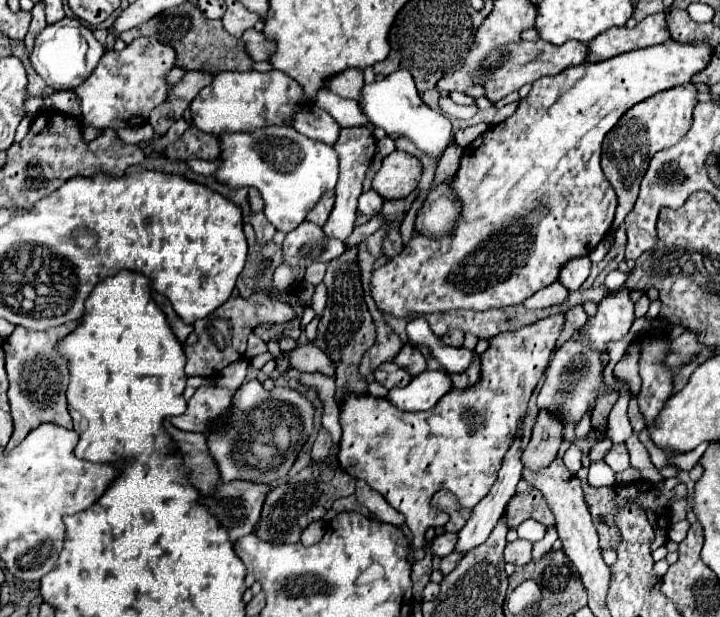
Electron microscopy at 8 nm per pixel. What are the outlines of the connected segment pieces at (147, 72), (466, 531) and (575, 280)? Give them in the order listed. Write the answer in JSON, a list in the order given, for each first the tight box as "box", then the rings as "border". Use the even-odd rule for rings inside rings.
[{"box":[74,38,176,130],"border":[[[136,38],[122,52],[108,50],[86,82],[74,88],[84,114],[84,124],[104,130],[122,126],[128,120],[136,120],[138,124],[146,122],[150,110],[166,100],[168,84],[164,78],[172,70],[174,60],[176,54],[172,46],[160,44],[156,38]]]},{"box":[454,420,524,554],"border":[[[520,420],[520,428],[516,430],[514,442],[512,442],[510,450],[508,450],[506,456],[504,456],[502,468],[500,468],[500,472],[498,472],[498,480],[494,482],[492,490],[488,492],[488,496],[486,496],[484,500],[480,500],[480,504],[474,508],[470,520],[468,520],[468,522],[464,524],[464,528],[458,532],[458,542],[456,542],[456,548],[454,548],[456,552],[466,554],[466,552],[474,550],[476,546],[484,544],[486,538],[490,536],[492,528],[496,526],[496,522],[502,518],[504,506],[506,506],[506,502],[512,498],[512,494],[514,494],[514,490],[516,490],[516,484],[518,484],[518,480],[522,478],[522,476],[520,476],[520,472],[522,472],[522,462],[520,462],[520,456],[522,456],[522,444],[520,444],[520,440],[522,440],[522,426],[524,426],[524,420]]]},{"box":[560,256,590,292],"border":[[[582,256],[582,258],[576,258],[576,260],[570,260],[562,272],[560,272],[560,284],[568,290],[568,292],[574,292],[582,286],[582,282],[588,278],[590,274],[590,260],[588,256]]]}]

